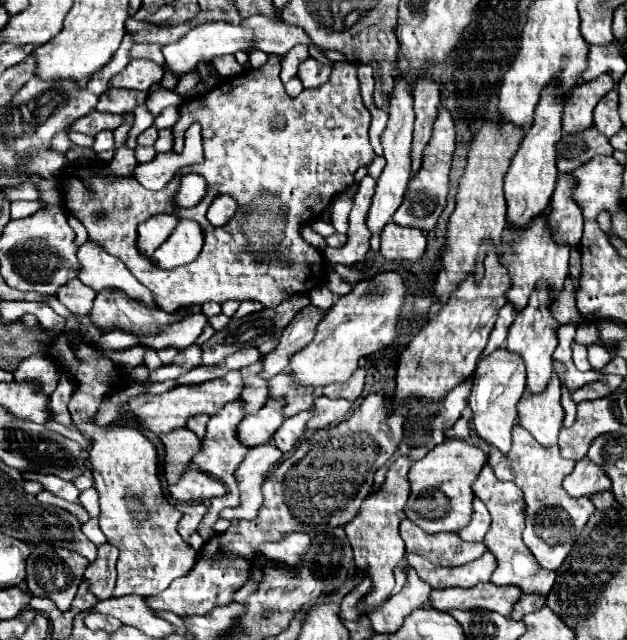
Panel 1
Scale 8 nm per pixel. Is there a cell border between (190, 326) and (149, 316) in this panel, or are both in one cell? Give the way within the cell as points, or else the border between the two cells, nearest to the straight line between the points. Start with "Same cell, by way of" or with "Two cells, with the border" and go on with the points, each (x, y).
Two cells, with the border (138, 336), (154, 336), (154, 334), (160, 333), (160, 330), (164, 326), (176, 323), (177, 321), (182, 321), (183, 317), (186, 317), (189, 313)

